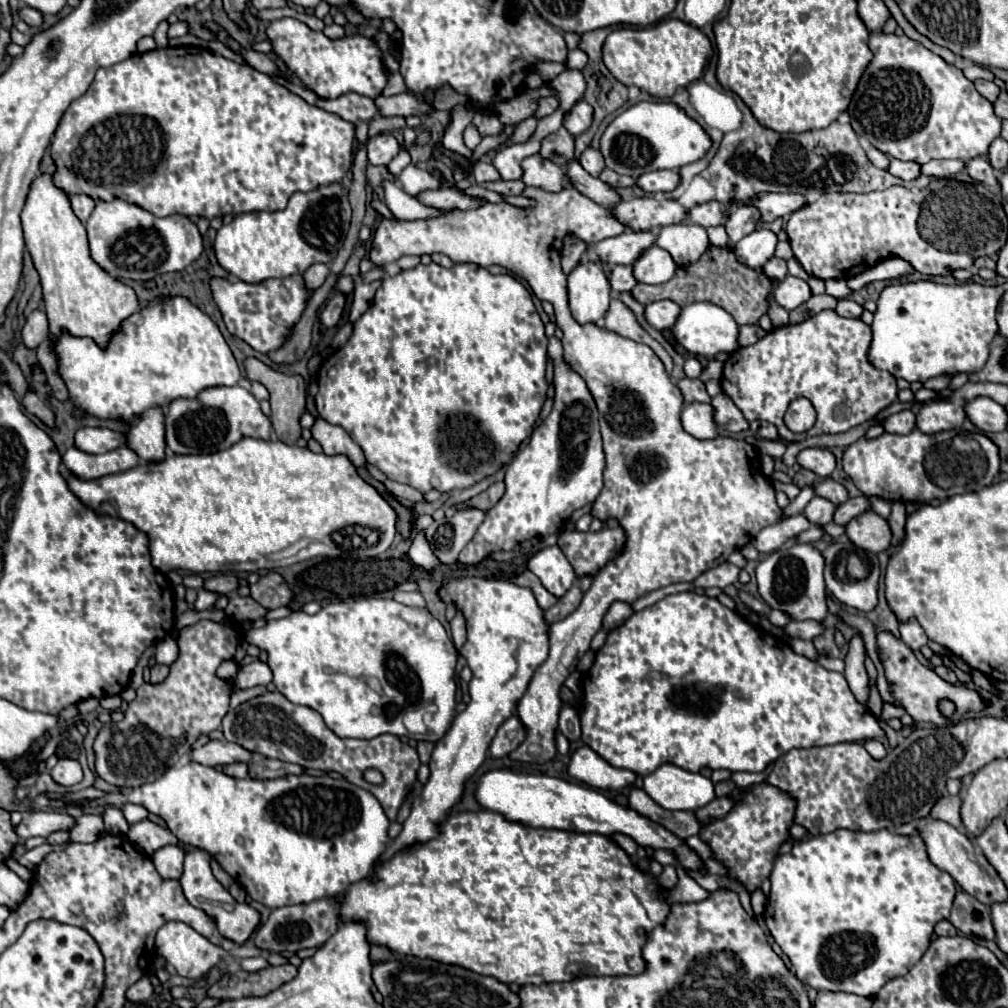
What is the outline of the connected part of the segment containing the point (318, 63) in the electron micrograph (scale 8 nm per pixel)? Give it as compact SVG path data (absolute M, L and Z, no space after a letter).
M279 19L267 27L267 35L273 43L273 51L287 63L287 67L303 81L305 87L327 99L337 99L345 93L359 93L375 99L381 95L387 75L381 63L381 51L375 41L355 35L343 39L327 39L321 31L309 29L297 19Z

